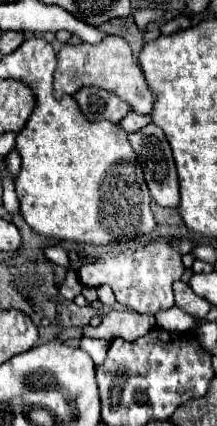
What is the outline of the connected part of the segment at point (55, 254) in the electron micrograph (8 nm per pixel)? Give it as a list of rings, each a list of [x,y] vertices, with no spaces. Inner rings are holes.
[[[58,244],[46,246],[46,248],[42,248],[42,252],[44,252],[44,256],[46,256],[48,260],[52,260],[54,264],[58,264],[58,266],[62,266],[62,268],[70,268],[68,256],[66,256],[66,252],[64,252],[62,246],[58,246]]]

